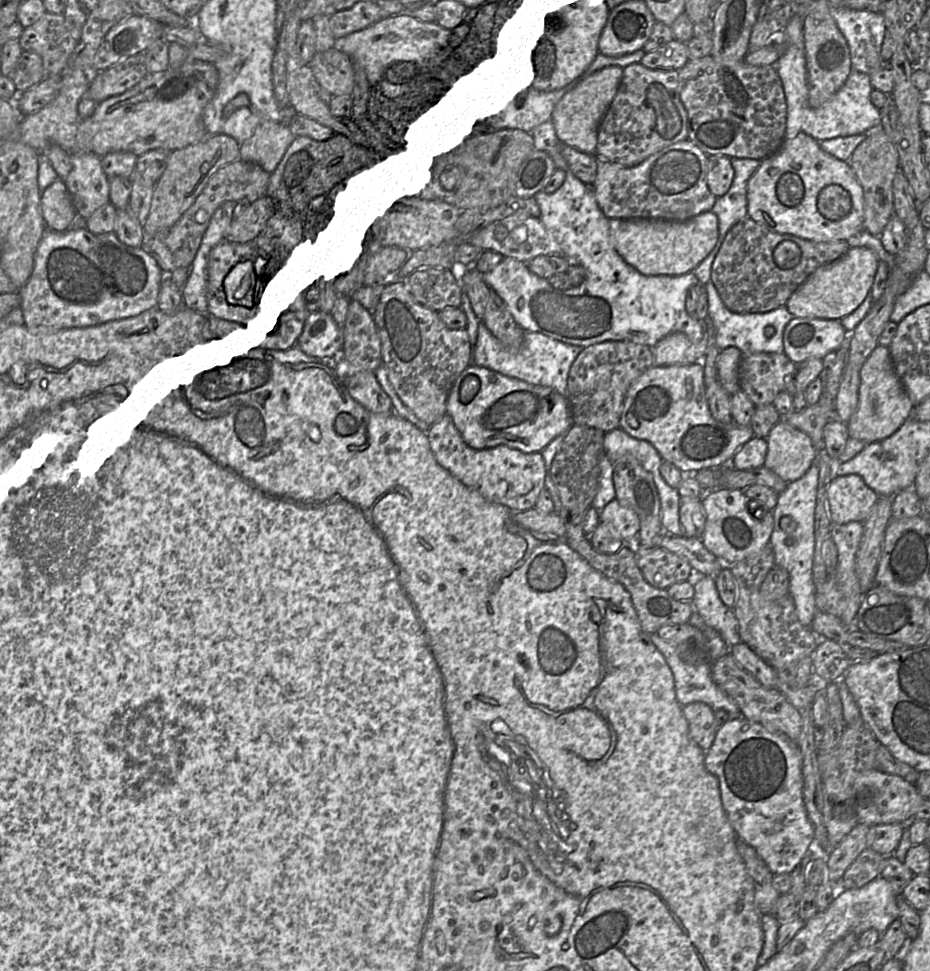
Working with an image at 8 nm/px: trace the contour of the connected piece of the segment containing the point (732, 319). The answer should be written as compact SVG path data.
M711 281L704 287L708 296L708 318L715 327L716 344L720 350L734 346L743 355L756 352L784 353L783 332L794 318L786 305L765 313L735 313L725 306Z

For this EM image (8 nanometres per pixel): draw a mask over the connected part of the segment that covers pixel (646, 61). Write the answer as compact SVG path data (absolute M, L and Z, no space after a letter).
M673 39L658 49L645 53L640 64L649 69L680 70L688 61L687 45Z

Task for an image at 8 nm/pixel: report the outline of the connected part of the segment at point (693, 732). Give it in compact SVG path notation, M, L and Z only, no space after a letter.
M692 702L682 707L689 726L689 735L705 752L711 747L717 733L712 708L703 702Z

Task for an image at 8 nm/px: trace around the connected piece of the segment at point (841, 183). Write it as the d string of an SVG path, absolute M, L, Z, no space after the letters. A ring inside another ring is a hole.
M799 133L792 139L785 139L780 148L772 155L761 160L760 166L750 177L747 184L747 215L752 220L765 226L771 231L779 234L789 234L797 236L802 239L814 241L814 242L833 242L839 240L847 241L851 236L855 235L861 230L865 230L864 223L864 210L863 210L863 191L856 179L848 161L842 161L834 156L824 152L819 145L819 142L814 138L806 135L805 133Z

